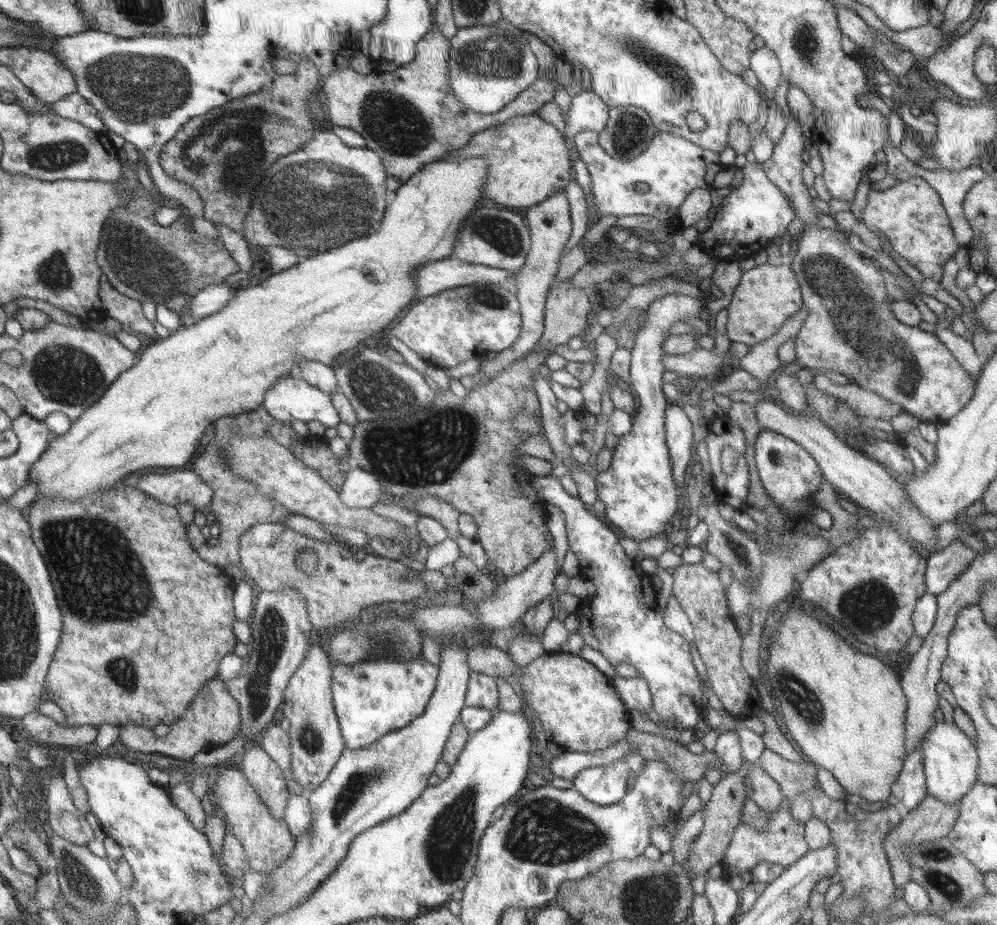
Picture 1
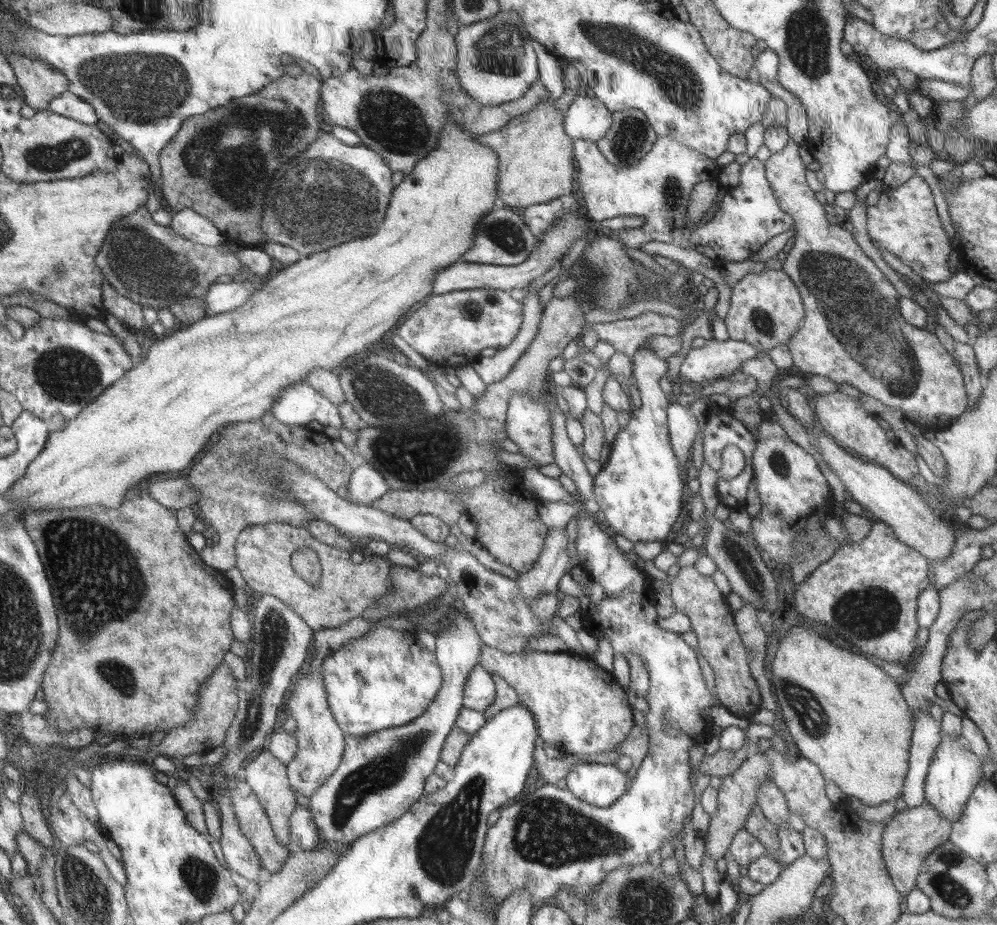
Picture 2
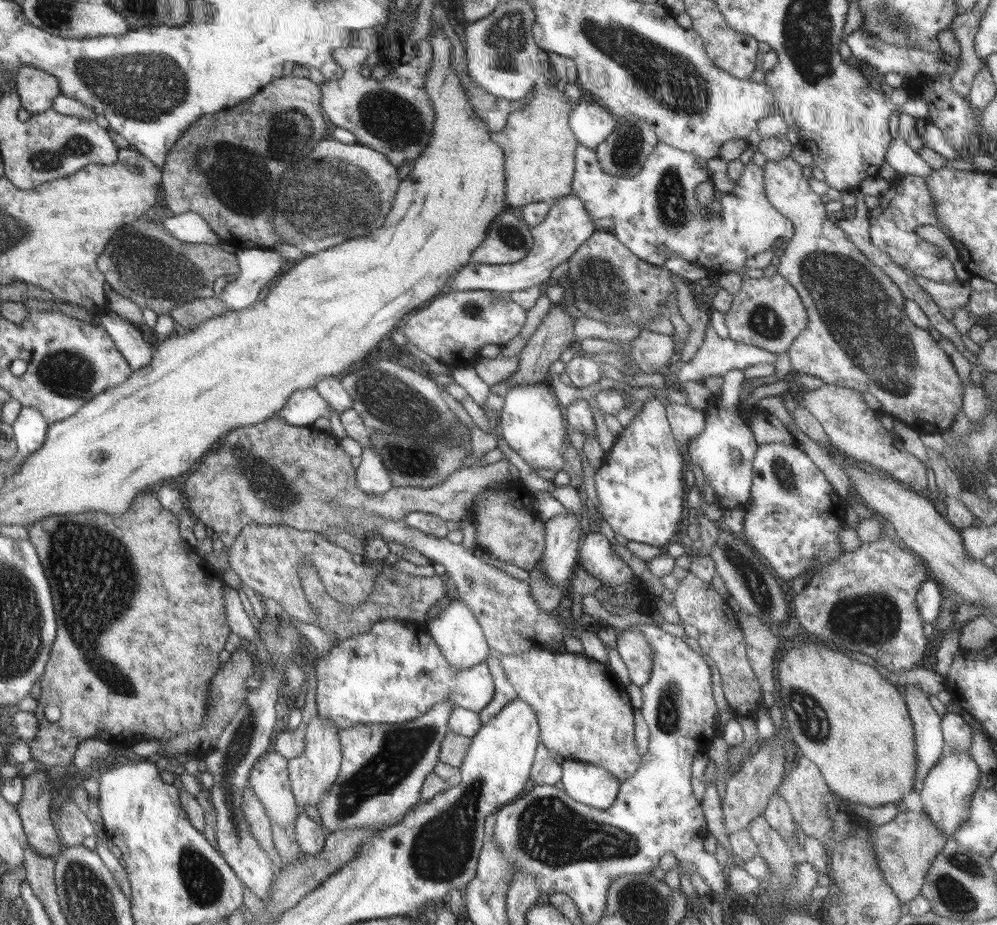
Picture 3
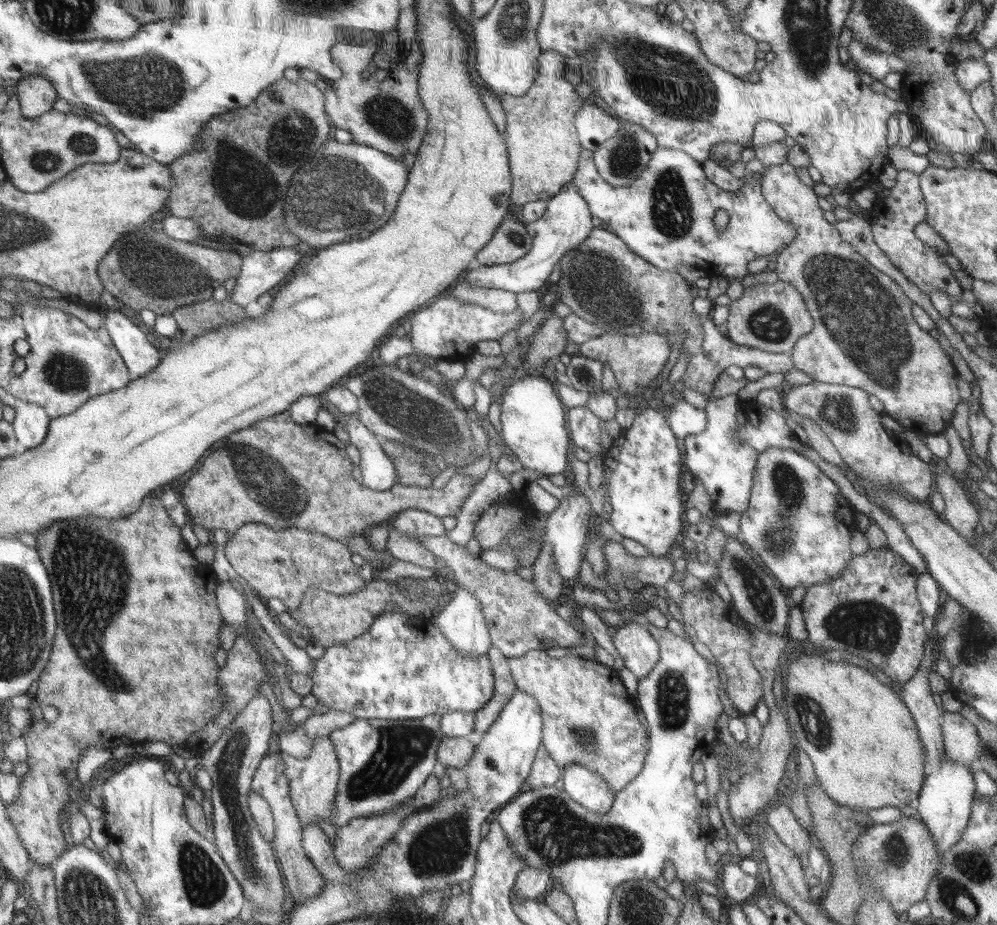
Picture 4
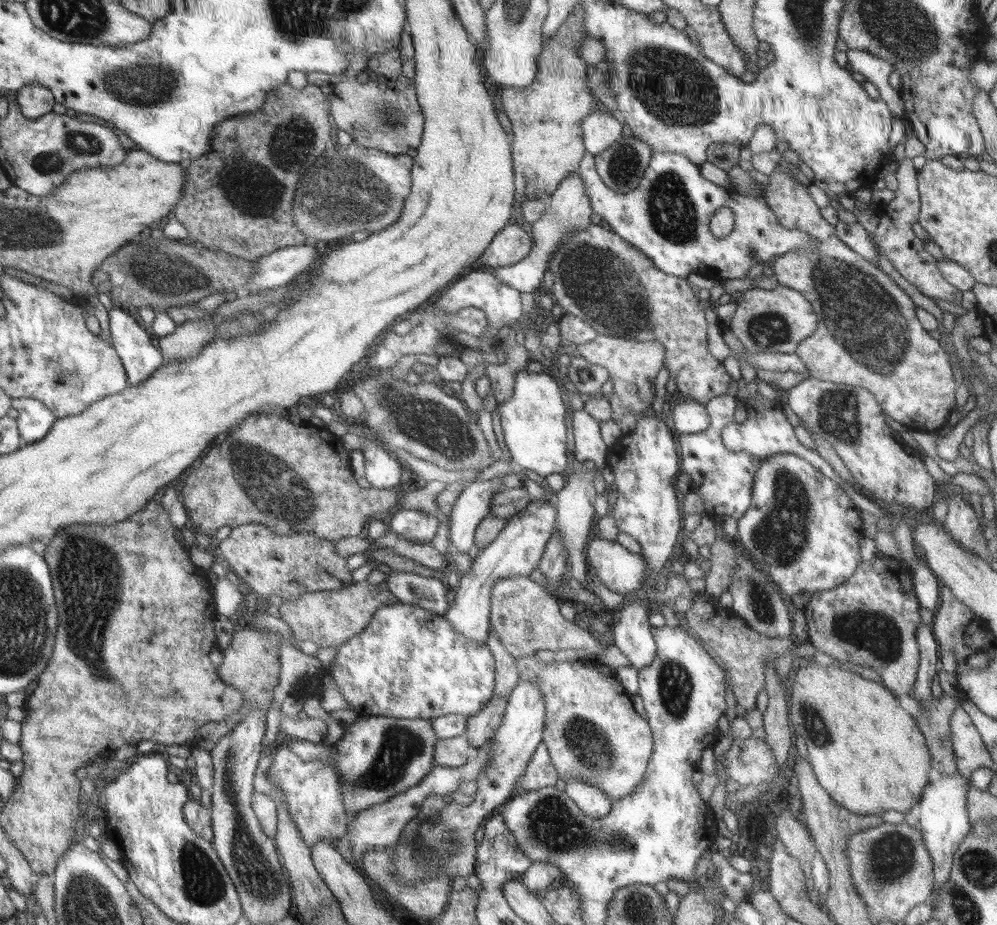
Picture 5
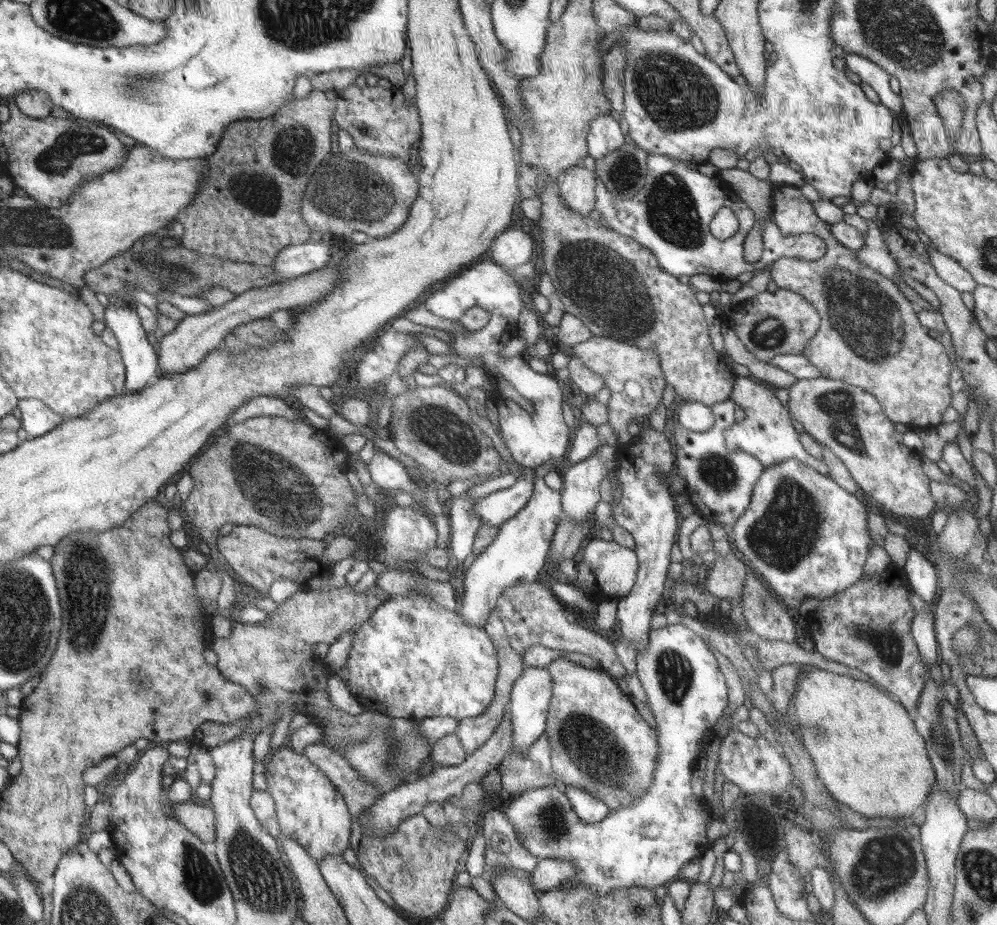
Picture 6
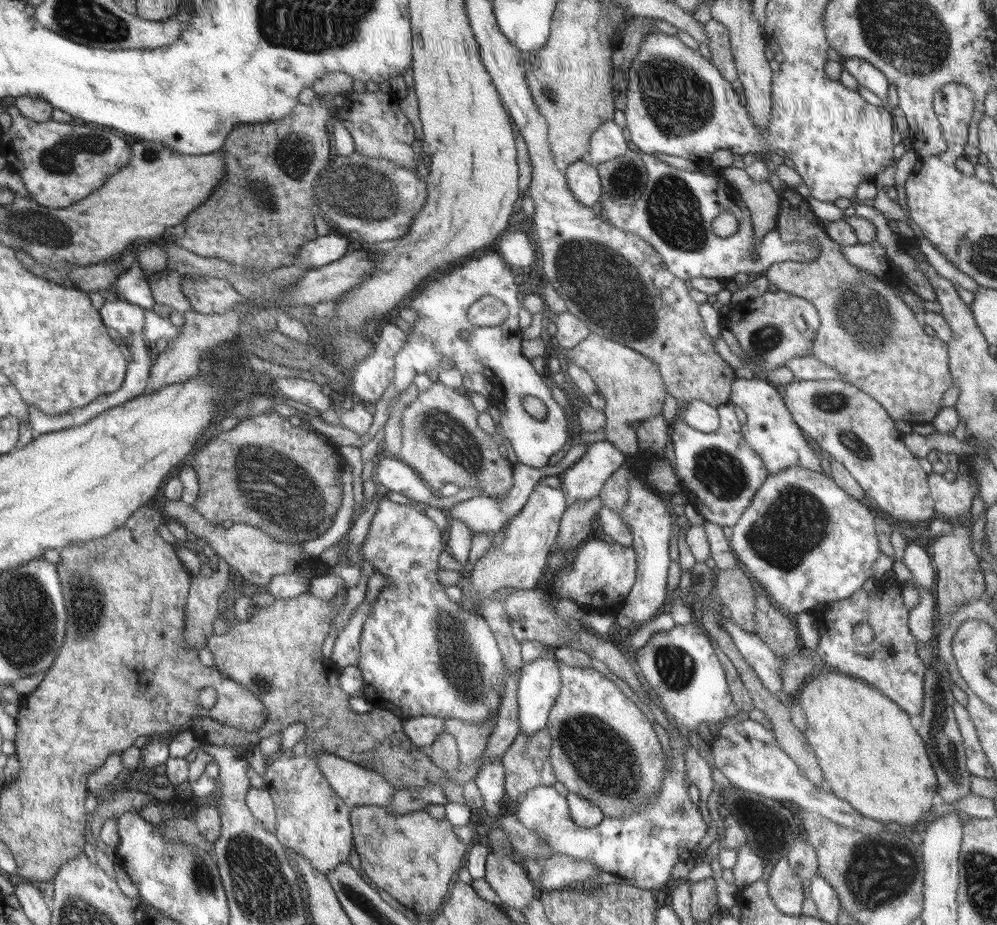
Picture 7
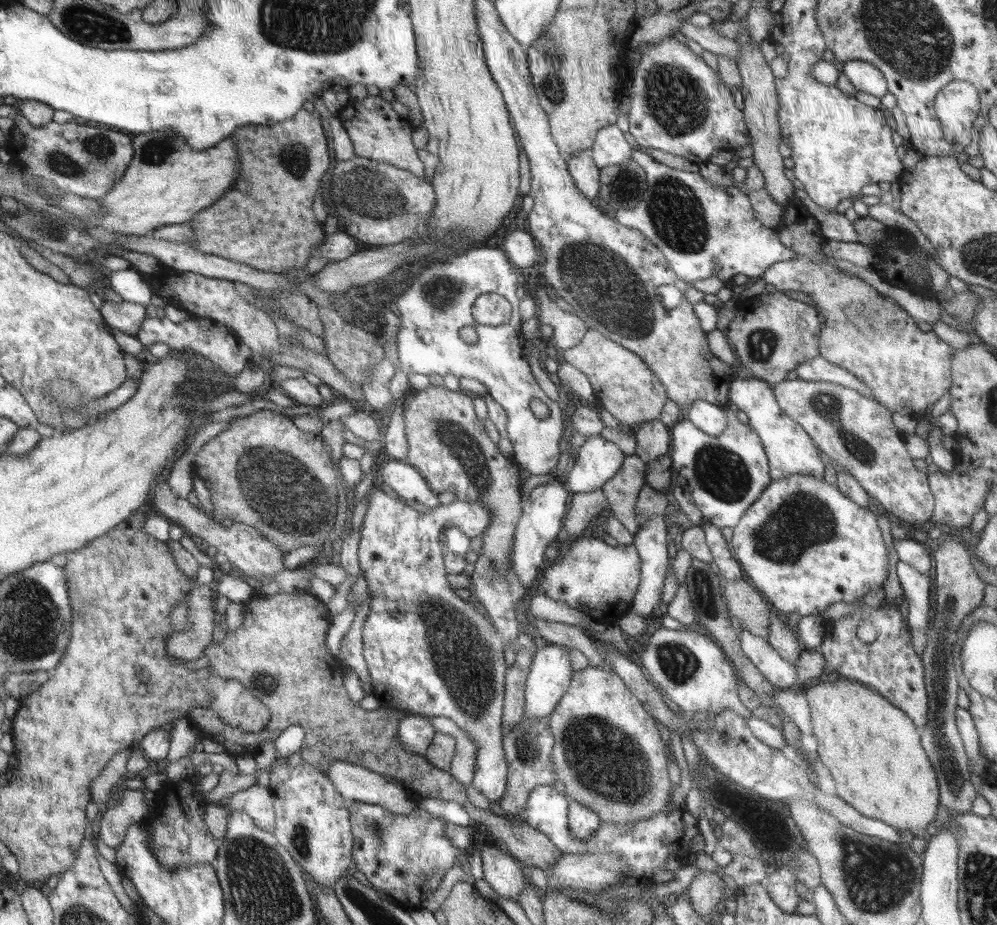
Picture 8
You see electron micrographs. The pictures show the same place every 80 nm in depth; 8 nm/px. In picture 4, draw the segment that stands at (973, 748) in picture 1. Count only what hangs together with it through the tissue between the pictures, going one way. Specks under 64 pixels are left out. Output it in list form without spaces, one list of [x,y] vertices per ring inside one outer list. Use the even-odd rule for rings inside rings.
[[[950,760],[942,763],[943,766],[938,773],[925,775],[922,788],[917,796],[919,800],[918,817],[930,831],[940,859],[944,852],[951,850],[957,842],[963,839],[975,798],[973,768],[958,765]]]

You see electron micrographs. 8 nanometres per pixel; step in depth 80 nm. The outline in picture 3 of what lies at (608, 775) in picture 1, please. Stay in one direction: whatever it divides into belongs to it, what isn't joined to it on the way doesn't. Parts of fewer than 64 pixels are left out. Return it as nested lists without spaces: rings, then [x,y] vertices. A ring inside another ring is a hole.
[[[574,759],[563,760],[562,766],[562,786],[574,800],[602,810],[614,804],[620,782],[613,774]]]

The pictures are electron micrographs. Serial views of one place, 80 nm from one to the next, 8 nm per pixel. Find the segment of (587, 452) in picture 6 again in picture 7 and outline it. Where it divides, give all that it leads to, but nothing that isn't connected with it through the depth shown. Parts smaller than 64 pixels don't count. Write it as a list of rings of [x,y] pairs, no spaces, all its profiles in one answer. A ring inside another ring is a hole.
[[[590,442],[588,444],[579,443],[575,447],[570,448],[566,455],[554,466],[546,465],[542,466],[542,468],[532,468],[518,464],[516,482],[514,482],[512,489],[510,489],[506,495],[502,495],[502,497],[498,497],[498,499],[479,496],[461,502],[458,507],[458,514],[462,523],[464,523],[472,533],[492,532],[496,534],[500,532],[505,528],[506,524],[510,523],[516,515],[523,511],[524,506],[531,497],[532,490],[534,490],[535,486],[538,486],[538,481],[544,478],[544,476],[558,475],[566,470],[568,466],[572,466],[584,454],[589,444]]]

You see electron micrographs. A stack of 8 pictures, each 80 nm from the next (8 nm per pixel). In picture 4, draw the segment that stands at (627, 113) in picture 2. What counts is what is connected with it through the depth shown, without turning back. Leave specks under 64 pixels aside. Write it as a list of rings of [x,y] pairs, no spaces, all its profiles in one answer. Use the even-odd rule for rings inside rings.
[[[621,121],[620,131],[593,153],[593,161],[600,176],[612,187],[628,186],[640,178],[652,154],[658,149],[656,137],[633,122]]]

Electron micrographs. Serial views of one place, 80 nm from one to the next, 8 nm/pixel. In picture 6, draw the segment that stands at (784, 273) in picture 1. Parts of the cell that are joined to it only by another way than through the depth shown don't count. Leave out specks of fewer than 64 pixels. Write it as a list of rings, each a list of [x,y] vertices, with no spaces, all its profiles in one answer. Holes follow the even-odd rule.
[[[778,289],[772,292],[760,292],[751,300],[744,300],[732,305],[734,315],[729,318],[728,324],[732,330],[736,331],[737,337],[745,344],[745,347],[758,360],[768,362],[773,356],[780,354],[802,355],[809,340],[818,332],[820,326],[820,315],[816,307],[808,302],[803,296],[787,289]]]

